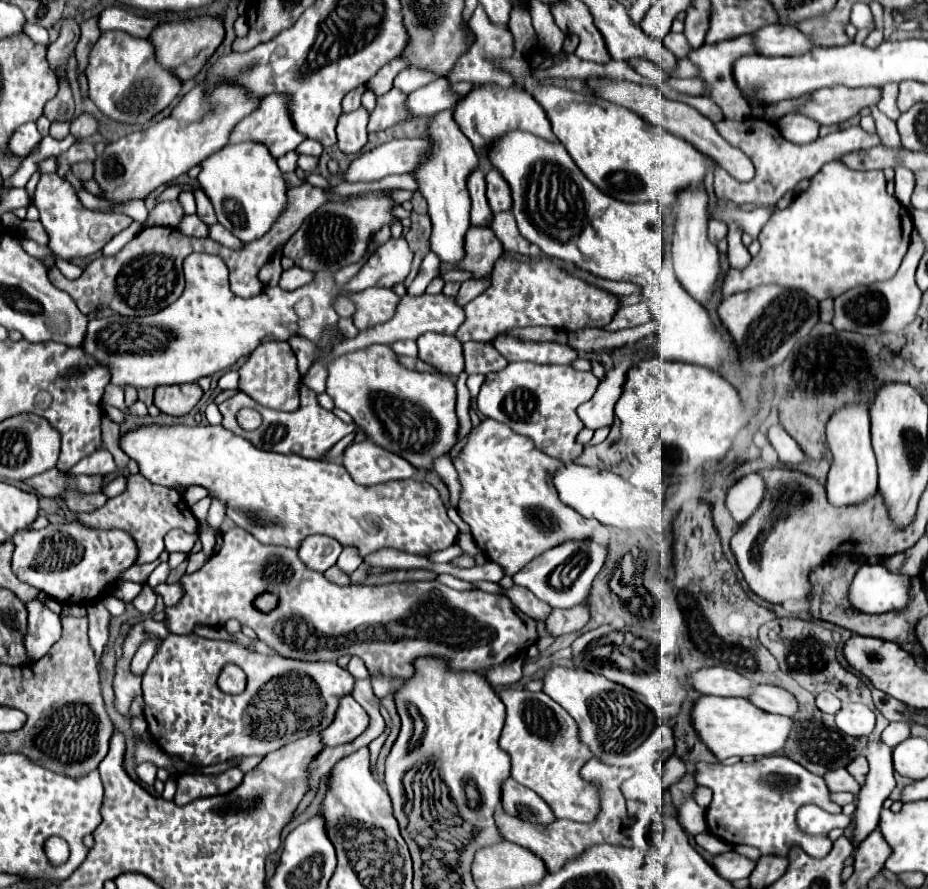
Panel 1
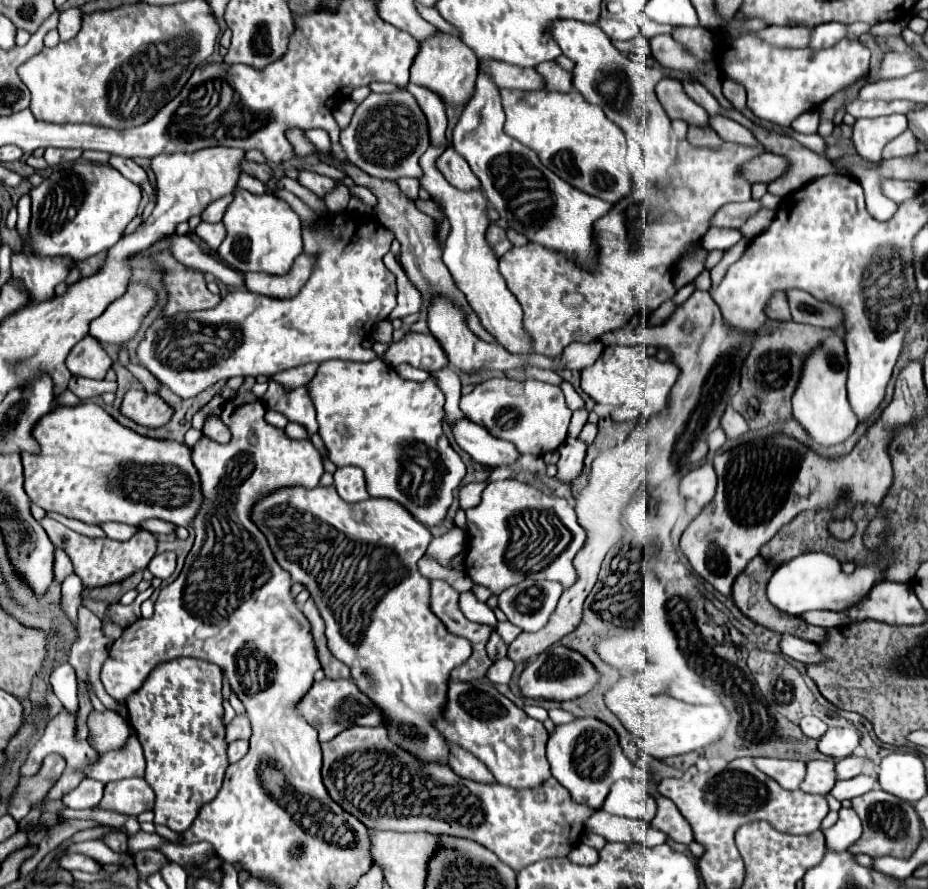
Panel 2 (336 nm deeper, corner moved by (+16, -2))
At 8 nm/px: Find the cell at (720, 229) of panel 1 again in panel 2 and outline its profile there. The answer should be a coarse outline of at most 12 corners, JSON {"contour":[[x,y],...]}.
{"contour":[[756,199],[728,203],[712,219],[714,227],[740,229],[762,209]]}

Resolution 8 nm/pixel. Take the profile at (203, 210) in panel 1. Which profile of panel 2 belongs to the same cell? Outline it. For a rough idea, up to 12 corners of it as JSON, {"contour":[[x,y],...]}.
{"contour":[[226,195],[204,209],[202,219],[218,223],[234,195]]}

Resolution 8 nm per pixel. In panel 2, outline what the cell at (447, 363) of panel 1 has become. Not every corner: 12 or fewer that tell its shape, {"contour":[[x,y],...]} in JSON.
{"contour":[[406,333],[390,343],[384,361],[428,373],[448,365],[432,335]]}

